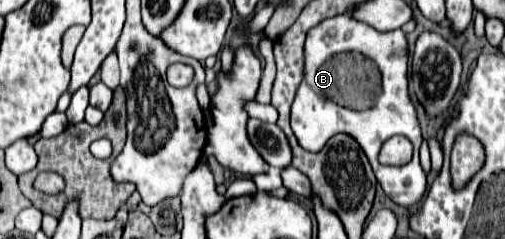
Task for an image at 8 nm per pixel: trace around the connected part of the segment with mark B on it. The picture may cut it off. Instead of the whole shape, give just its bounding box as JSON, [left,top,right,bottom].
[291,16,427,206]

